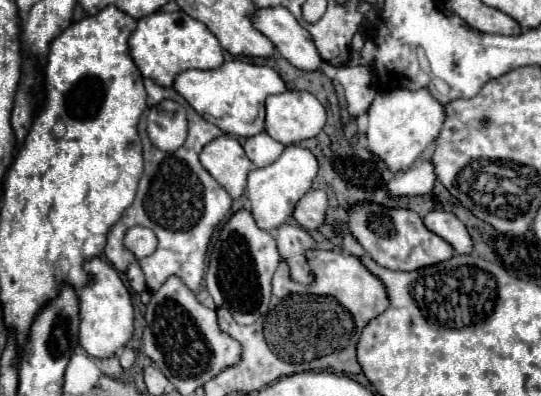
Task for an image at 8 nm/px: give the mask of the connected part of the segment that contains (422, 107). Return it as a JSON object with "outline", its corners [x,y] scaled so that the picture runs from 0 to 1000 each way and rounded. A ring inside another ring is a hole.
{"outline":[[[726,222],[708,227],[693,242],[682,273],[678,359],[682,379],[712,404],[719,429],[756,429],[767,399],[811,343],[823,308],[823,268],[800,247],[793,227],[749,227]]]}

